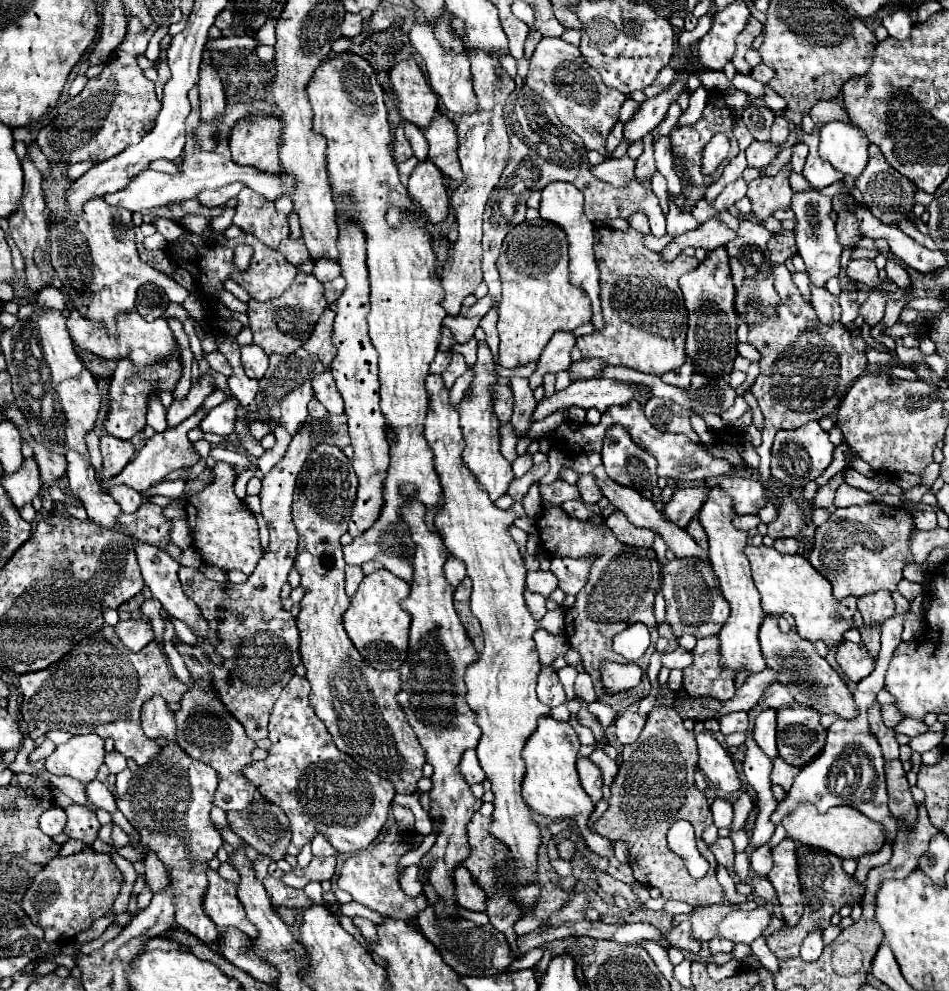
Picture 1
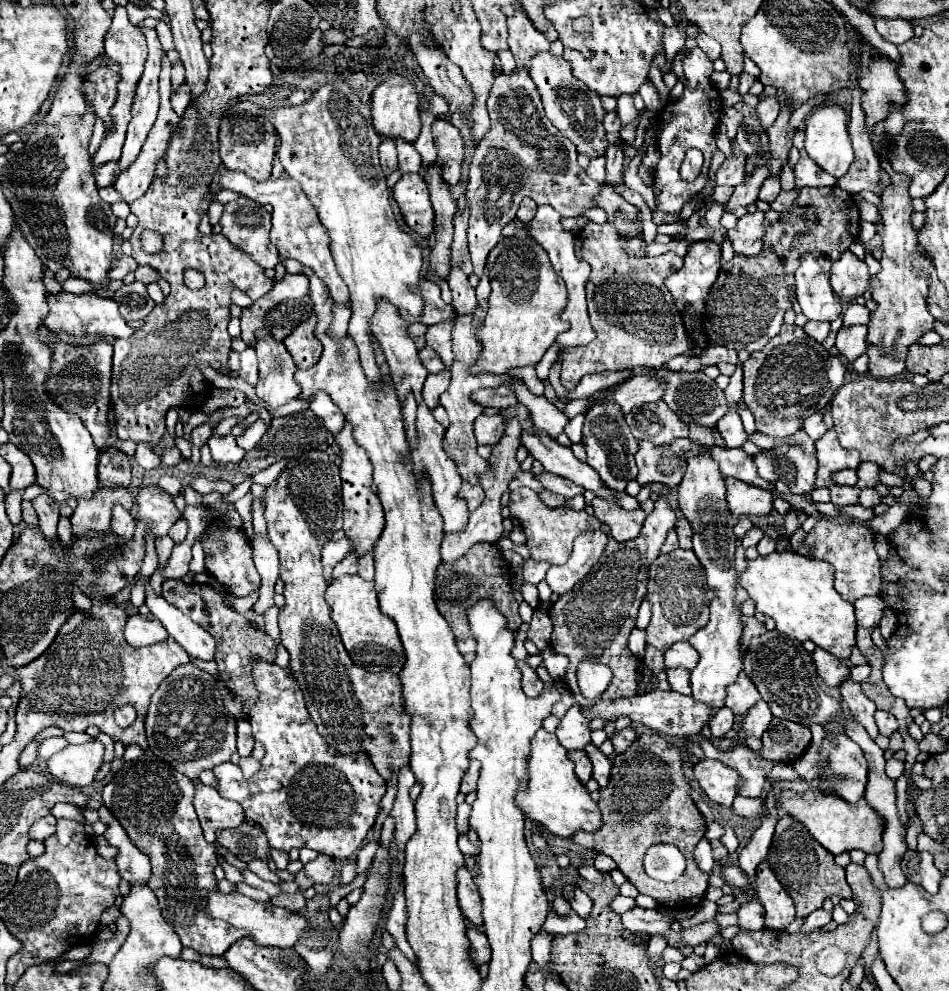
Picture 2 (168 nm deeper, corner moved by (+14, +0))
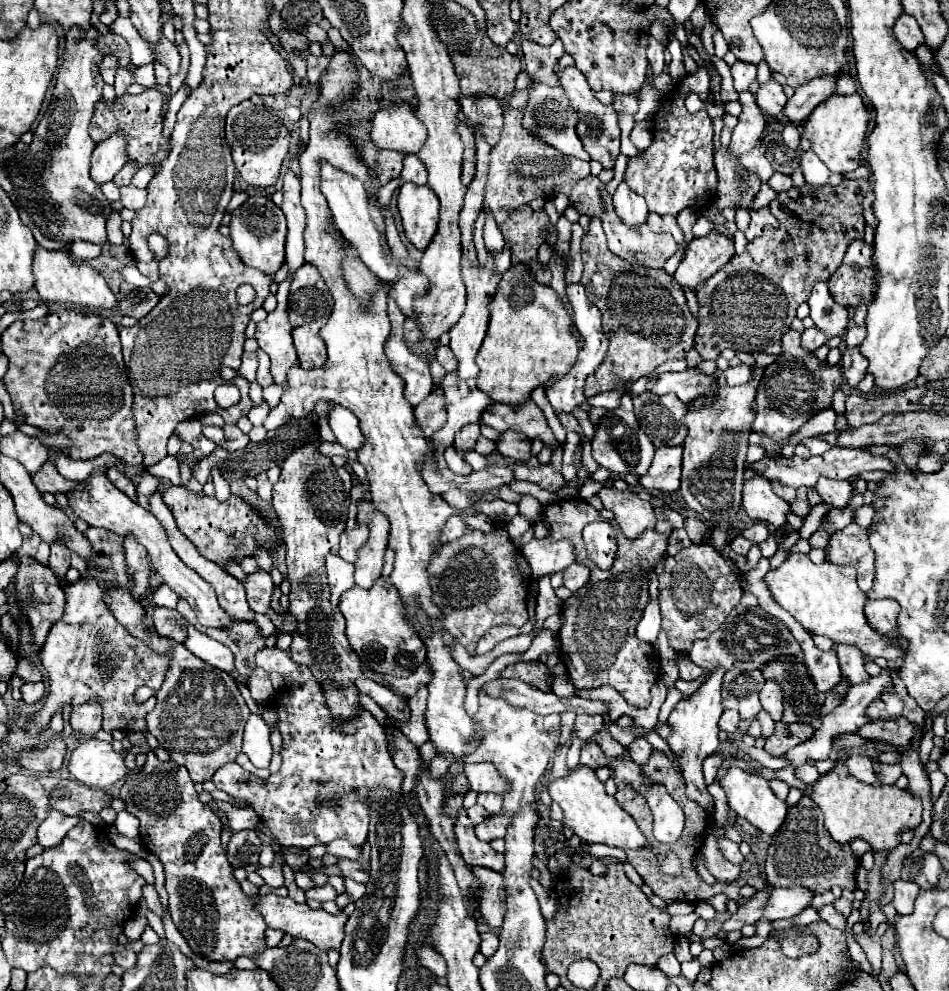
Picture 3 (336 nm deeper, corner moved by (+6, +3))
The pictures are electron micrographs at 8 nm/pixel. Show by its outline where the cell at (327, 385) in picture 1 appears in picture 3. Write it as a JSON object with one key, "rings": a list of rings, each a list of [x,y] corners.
{"rings":[[[332,406],[328,410],[328,424],[336,436],[336,442],[346,450],[358,450],[364,444],[364,436],[356,422],[356,416],[344,406]]]}

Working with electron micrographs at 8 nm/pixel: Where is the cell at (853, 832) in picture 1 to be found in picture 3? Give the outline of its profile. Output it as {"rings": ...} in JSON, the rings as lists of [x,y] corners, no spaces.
{"rings":[[[836,762],[828,774],[820,776],[810,788],[808,796],[822,810],[830,836],[840,844],[846,844],[854,838],[864,838],[872,850],[892,850],[900,844],[902,832],[914,830],[920,824],[922,802],[916,794],[900,790],[898,786],[872,786],[858,782],[848,772],[844,762]]]}

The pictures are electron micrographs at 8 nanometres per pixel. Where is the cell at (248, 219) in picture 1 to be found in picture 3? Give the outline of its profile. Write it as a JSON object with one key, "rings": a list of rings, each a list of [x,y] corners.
{"rings":[[[250,196],[240,208],[234,210],[230,220],[230,238],[234,252],[246,266],[258,268],[272,276],[284,264],[284,240],[286,240],[286,218],[282,210],[264,196]]]}

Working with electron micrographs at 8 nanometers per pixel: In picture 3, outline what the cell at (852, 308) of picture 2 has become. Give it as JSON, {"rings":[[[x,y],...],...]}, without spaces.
{"rings":[[[850,324],[850,328],[846,330],[846,348],[848,350],[858,348],[864,338],[866,338],[866,328],[864,326],[856,326],[856,324]]]}

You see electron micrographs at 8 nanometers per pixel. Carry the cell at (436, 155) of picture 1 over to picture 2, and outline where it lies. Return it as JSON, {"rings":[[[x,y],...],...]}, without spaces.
{"rings":[[[436,119],[432,123],[434,145],[438,151],[436,165],[442,169],[442,179],[448,185],[456,185],[462,175],[462,159],[464,159],[464,141],[460,131],[446,119]]]}

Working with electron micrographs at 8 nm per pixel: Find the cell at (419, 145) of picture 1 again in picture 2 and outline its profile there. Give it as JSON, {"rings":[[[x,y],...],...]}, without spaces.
{"rings":[[[396,139],[396,147],[398,147],[398,169],[402,173],[418,173],[420,153],[414,149],[414,145],[404,139]]]}

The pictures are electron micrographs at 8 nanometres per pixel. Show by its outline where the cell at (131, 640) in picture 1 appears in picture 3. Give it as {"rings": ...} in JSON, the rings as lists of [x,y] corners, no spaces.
{"rings":[[[156,608],[152,614],[154,628],[158,634],[174,638],[176,642],[184,642],[188,634],[188,622],[176,612],[168,608]]]}

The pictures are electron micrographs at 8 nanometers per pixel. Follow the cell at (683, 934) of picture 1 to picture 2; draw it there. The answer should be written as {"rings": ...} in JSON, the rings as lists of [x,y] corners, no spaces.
{"rings":[[[706,921],[706,923],[694,925],[694,927],[682,929],[682,945],[692,945],[694,947],[694,945],[706,943],[716,933],[720,933],[720,931],[718,931],[718,925],[714,921]]]}

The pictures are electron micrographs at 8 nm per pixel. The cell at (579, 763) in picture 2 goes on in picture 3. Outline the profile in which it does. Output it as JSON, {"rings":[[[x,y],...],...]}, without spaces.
{"rings":[[[586,742],[586,744],[582,746],[580,764],[594,770],[594,768],[600,768],[600,766],[608,766],[608,760],[606,760],[604,752],[600,750],[600,746],[598,746],[596,742]]]}

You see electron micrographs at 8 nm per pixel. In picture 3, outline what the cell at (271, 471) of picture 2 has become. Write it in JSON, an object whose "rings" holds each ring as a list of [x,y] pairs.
{"rings":[[[322,441],[319,450],[321,454],[328,457],[338,455],[346,457],[347,459],[357,460],[356,451],[348,451],[345,448],[343,448],[340,444],[338,444],[338,442]]]}

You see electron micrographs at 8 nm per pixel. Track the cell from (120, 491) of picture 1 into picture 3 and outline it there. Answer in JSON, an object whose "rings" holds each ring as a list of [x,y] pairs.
{"rings":[[[124,538],[124,558],[126,558],[126,570],[128,574],[132,574],[130,592],[138,600],[150,590],[150,562],[146,550],[138,542],[132,542],[132,538]]]}

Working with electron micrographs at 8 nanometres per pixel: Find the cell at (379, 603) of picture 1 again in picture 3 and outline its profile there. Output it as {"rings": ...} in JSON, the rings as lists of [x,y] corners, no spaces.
{"rings":[[[380,578],[372,590],[360,590],[360,586],[346,590],[338,608],[346,618],[348,642],[368,668],[388,676],[408,676],[426,660],[426,646],[408,622],[410,616],[404,610],[404,602],[400,602],[396,586],[384,578]]]}

